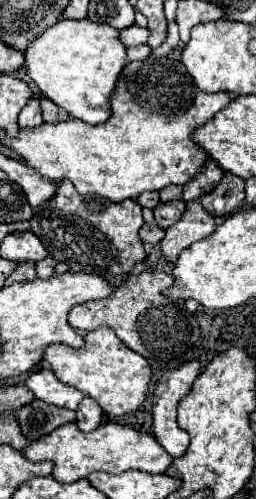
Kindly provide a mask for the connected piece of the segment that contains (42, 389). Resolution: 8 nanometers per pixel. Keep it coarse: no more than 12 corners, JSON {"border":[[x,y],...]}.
{"border":[[48,367],[26,379],[44,403],[78,409],[82,393]]}

